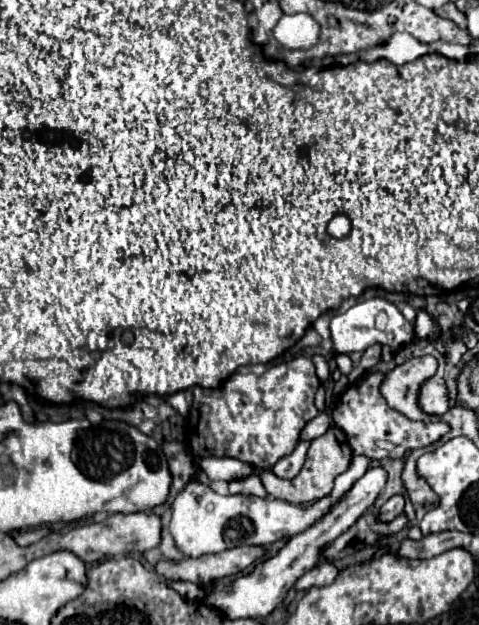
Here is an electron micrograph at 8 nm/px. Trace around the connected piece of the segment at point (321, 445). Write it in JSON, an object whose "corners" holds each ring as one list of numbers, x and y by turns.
{"corners":[[330,426,326,434,318,436,316,440,312,440,310,444,310,450,308,450,308,456,306,456,306,464,304,468,300,470,298,478,292,478,292,480,282,480,278,476,274,476,272,472,262,472,260,474,260,480,264,484,264,488,268,490,268,494,272,498,278,498,278,500,284,500,284,502,290,502,290,504,306,504,306,502,316,502,324,496,328,496,332,492,332,486,334,486,334,478,342,472,348,470,348,464,350,464,350,458,352,458,352,450,346,442,346,434,342,434,342,430,338,430,338,426]]}

